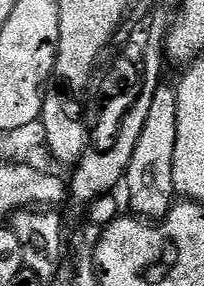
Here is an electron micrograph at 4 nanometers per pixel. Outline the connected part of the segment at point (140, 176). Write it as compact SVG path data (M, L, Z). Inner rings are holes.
M167 81L160 82L157 93L153 93L153 102L145 120L145 129L141 129L141 138L137 141L137 149L133 149L133 157L127 166L125 188L131 194L131 207L140 219L158 221L164 219L177 202L177 192L173 181L173 153L177 153L177 90Z

